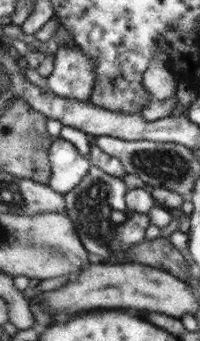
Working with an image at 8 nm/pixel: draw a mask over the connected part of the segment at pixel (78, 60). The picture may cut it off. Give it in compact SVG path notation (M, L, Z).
M61 46L54 55L48 89L60 97L85 101L94 88L95 61L80 46Z

